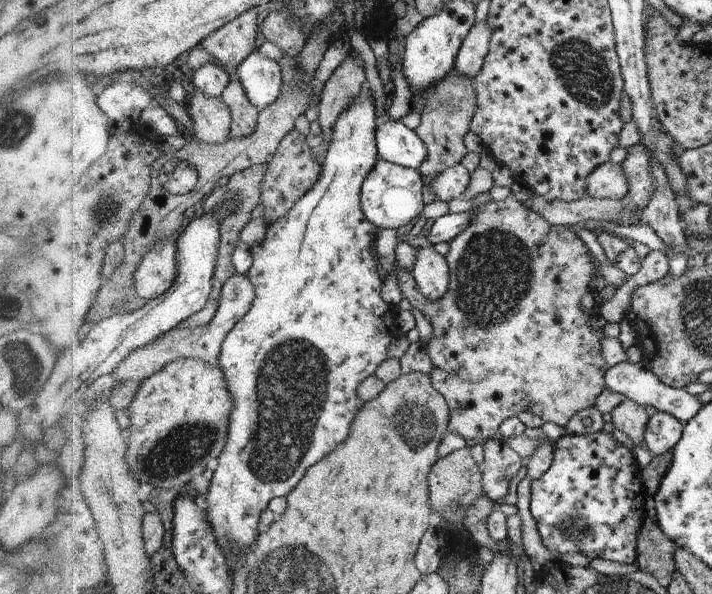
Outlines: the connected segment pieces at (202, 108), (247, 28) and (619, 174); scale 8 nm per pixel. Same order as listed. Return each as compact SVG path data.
M188 83L188 88L195 126L190 135L210 144L220 144L230 140L233 128L233 112L230 105L223 97L209 97L193 83Z
M254 8L203 40L202 46L216 60L238 69L258 49L258 36L260 36L260 20Z
M606 161L598 166L587 178L586 192L595 199L624 198L627 193L627 178L621 170L621 164Z

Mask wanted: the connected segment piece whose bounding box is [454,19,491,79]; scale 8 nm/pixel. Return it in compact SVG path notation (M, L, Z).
M487 19L474 25L455 58L456 73L473 79L480 72L489 51L490 37L491 30Z

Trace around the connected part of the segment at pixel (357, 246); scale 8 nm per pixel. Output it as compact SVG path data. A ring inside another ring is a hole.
M362 96L355 98L353 103L338 117L333 126L333 135L327 155L321 164L322 172L319 174L319 180L298 202L291 212L270 224L267 237L261 242L256 243L253 248L255 263L248 272L252 282L257 288L257 297L254 301L252 310L232 329L232 332L226 338L223 344L223 351L220 356L220 366L225 370L229 380L233 397L235 398L235 412L231 418L231 436L227 444L227 450L220 457L219 466L212 479L211 490L208 500L203 501L209 519L212 523L214 532L219 538L227 557L229 558L229 548L238 547L243 553L251 549L256 549L260 538L260 518L262 512L270 509L271 502L275 498L290 496L295 488L307 477L308 471L316 466L317 462L326 458L334 448L338 448L350 434L353 422L356 422L356 416L366 404L358 398L356 388L358 384L375 374L376 369L386 360L388 346L392 346L392 326L394 326L394 310L392 305L386 304L381 295L383 280L378 273L377 261L372 257L372 248L376 240L377 232L380 230L372 221L369 221L364 214L362 207L362 186L376 164L378 152L374 140L374 130L376 128L376 110L374 110L374 98L372 96Z

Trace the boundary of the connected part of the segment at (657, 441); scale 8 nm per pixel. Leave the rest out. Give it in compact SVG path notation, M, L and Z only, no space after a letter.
M658 411L651 416L645 430L644 445L654 456L672 451L681 440L684 428L675 415Z

